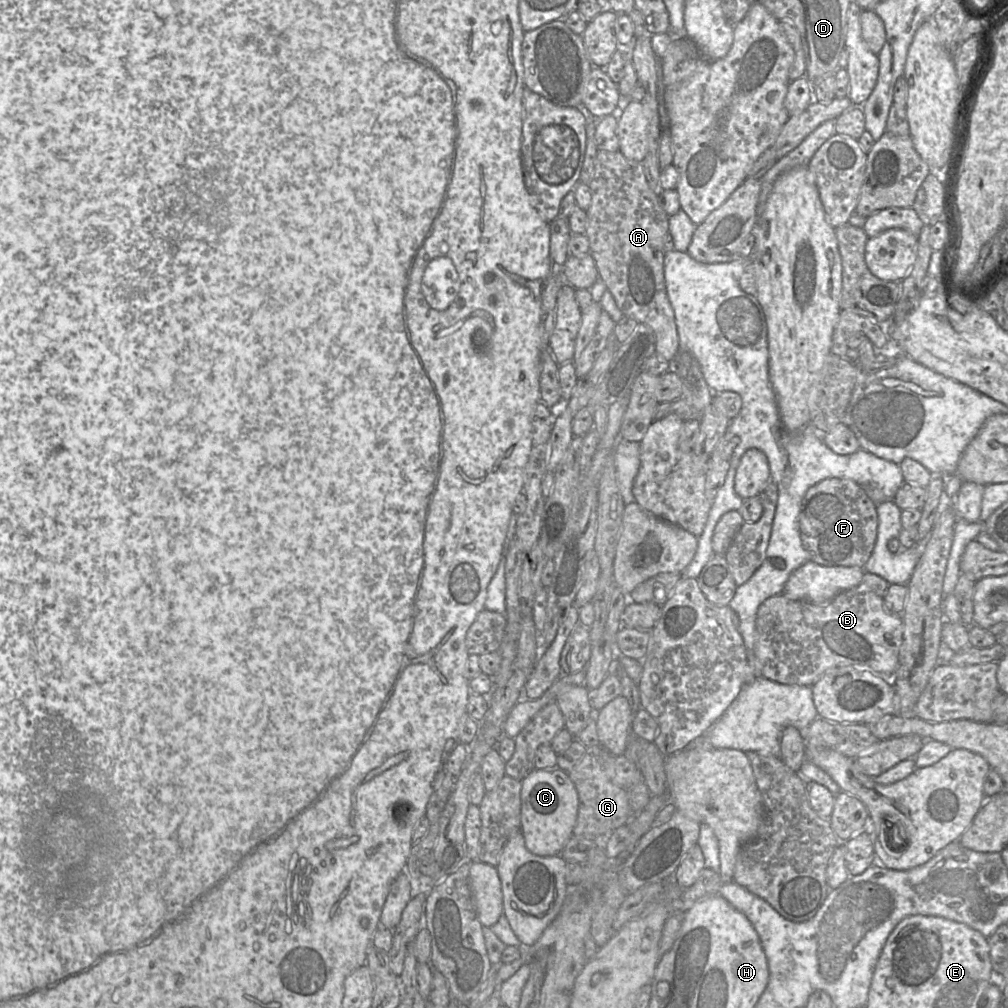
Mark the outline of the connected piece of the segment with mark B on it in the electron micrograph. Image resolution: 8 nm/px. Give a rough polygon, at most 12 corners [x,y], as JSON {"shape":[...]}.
{"shape":[[882,577],[823,604],[766,599],[759,675],[812,687],[852,666],[893,686],[904,622]]}

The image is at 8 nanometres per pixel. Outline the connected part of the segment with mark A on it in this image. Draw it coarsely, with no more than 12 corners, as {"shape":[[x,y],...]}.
{"shape":[[598,150],[585,235],[624,316],[672,361],[670,216],[641,163]]}

